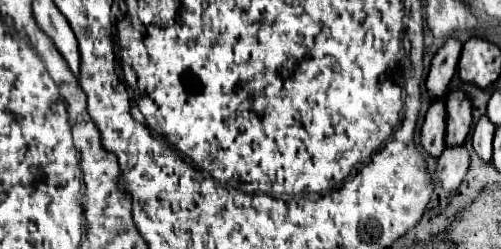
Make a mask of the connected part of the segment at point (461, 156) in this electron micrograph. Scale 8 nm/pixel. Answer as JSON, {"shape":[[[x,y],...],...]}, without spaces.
{"shape":[[[464,145],[446,147],[442,151],[442,155],[438,157],[436,175],[446,193],[456,191],[456,187],[462,183],[466,171],[468,171],[468,165],[470,165],[470,153]]]}

